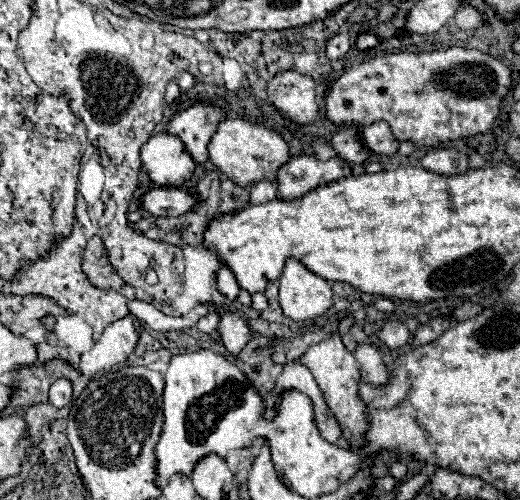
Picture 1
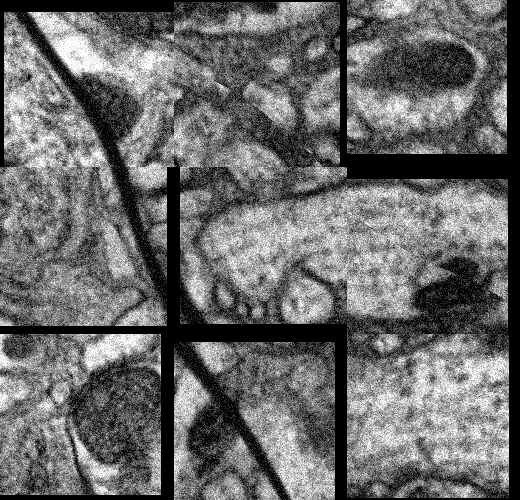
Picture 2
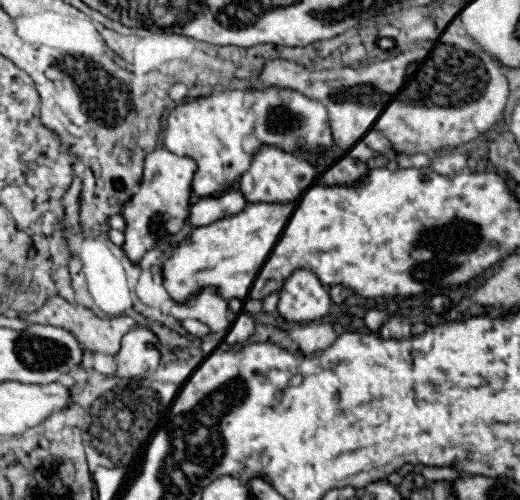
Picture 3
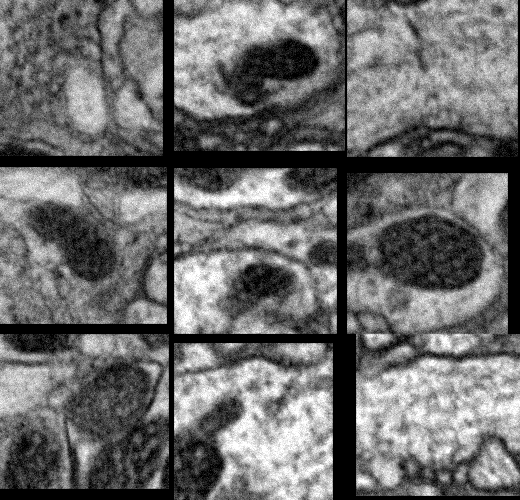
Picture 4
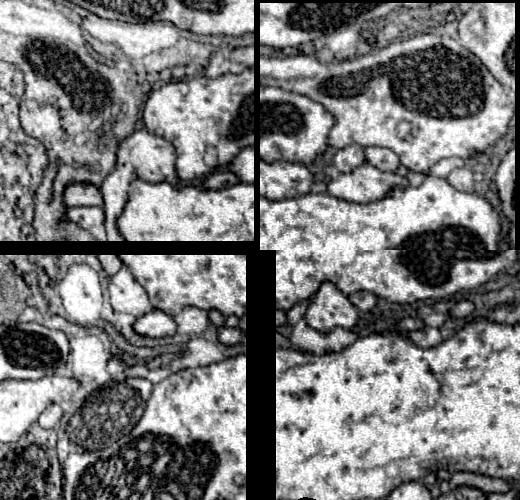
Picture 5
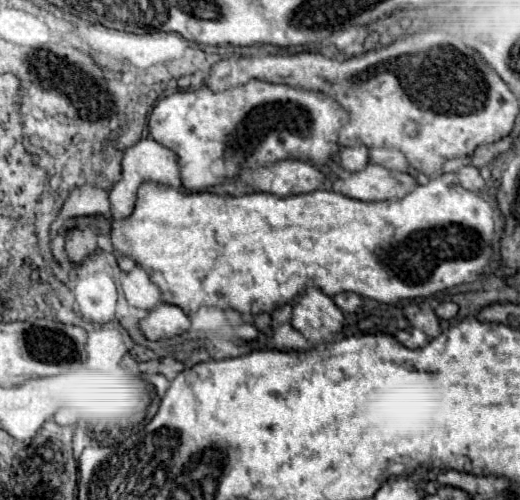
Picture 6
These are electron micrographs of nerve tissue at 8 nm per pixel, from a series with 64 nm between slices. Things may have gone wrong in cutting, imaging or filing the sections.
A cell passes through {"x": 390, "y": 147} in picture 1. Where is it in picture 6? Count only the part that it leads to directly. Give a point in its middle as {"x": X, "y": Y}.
{"x": 391, "y": 159}

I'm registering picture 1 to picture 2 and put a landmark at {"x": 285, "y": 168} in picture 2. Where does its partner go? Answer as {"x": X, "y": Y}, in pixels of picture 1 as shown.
{"x": 279, "y": 168}

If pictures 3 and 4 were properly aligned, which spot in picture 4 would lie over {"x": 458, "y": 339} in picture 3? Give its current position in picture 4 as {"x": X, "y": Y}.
{"x": 464, "y": 3}

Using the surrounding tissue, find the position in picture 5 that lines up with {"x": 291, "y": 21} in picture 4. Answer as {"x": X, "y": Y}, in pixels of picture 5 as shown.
{"x": 462, "y": 207}

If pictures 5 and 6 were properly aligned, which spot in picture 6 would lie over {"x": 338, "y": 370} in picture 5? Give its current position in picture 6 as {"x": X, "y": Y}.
{"x": 323, "y": 370}

